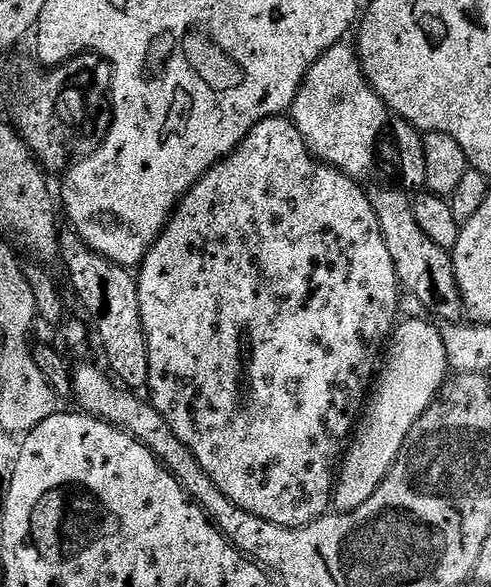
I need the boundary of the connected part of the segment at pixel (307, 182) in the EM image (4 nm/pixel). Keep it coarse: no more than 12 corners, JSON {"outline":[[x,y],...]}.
{"outline":[[288,117],[137,278],[153,406],[237,507],[326,517],[399,322]]}

